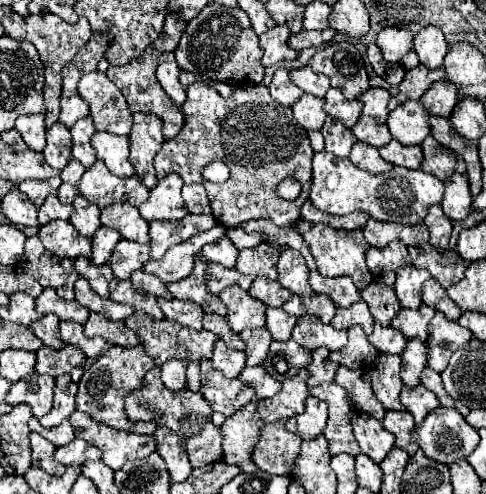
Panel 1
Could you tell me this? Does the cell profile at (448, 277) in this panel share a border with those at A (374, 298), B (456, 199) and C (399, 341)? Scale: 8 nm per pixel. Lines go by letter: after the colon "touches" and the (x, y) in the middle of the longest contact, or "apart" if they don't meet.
A: apart
B: apart
C: apart

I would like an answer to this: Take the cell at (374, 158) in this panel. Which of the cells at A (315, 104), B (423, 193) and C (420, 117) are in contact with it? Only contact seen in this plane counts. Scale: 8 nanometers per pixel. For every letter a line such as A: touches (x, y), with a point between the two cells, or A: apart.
A: apart
B: touches (366, 169)
C: apart

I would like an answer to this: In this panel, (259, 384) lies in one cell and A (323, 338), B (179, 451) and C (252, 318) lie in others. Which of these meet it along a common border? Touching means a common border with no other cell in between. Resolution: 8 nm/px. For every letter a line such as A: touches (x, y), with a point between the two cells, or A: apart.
A: apart
B: apart
C: apart

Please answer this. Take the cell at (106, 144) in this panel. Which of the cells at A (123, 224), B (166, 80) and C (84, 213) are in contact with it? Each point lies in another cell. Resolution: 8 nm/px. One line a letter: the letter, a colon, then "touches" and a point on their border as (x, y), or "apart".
A: apart
B: apart
C: apart

